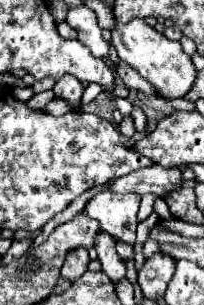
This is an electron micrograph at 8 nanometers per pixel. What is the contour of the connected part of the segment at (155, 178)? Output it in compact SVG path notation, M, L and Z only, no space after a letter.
M153 164L149 168L141 168L133 174L127 174L125 178L117 178L109 182L109 186L117 194L135 192L139 196L155 194L157 198L163 198L165 194L179 190L181 182L183 182L181 170L169 170L159 164Z

